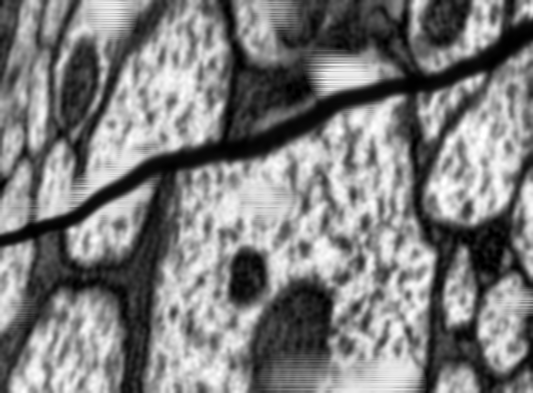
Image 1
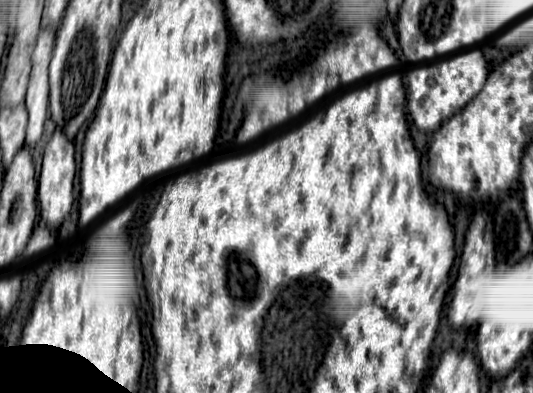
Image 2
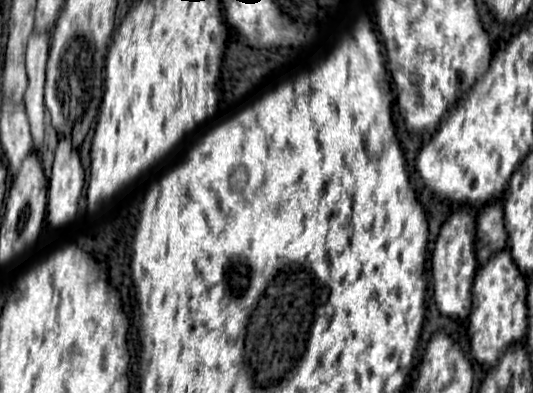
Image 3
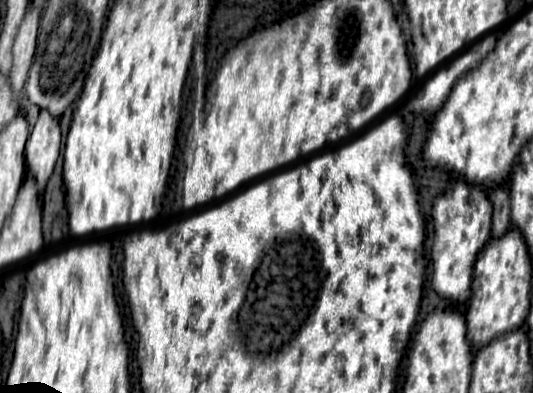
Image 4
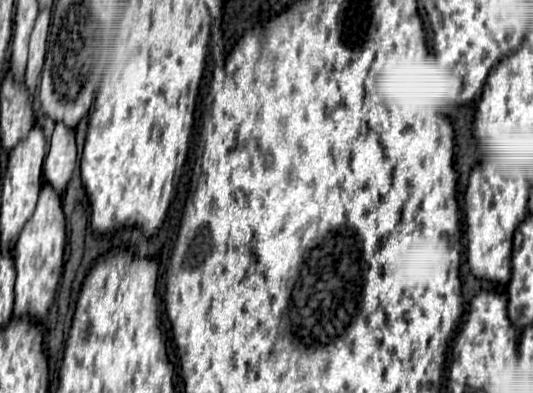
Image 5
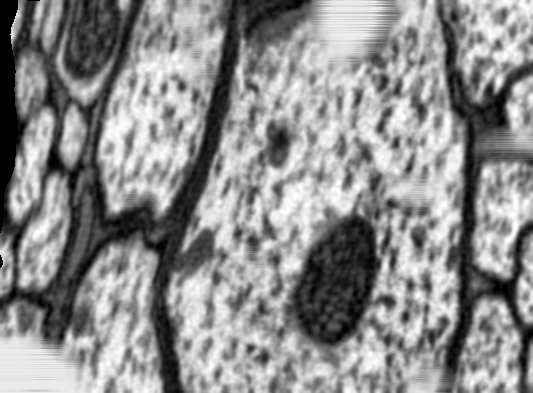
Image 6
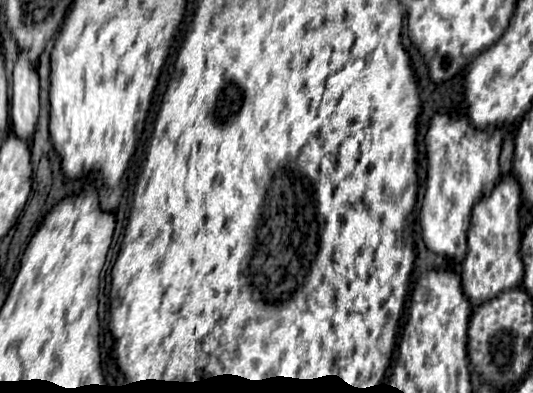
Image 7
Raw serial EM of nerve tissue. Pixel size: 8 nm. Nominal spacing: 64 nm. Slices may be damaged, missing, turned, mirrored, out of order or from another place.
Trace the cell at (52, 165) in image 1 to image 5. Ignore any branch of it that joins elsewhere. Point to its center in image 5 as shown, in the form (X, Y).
(57, 168)

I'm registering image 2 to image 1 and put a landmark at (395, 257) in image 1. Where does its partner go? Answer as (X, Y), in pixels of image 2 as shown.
(408, 260)

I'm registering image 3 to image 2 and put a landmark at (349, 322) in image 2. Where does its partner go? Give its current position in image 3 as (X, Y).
(335, 321)

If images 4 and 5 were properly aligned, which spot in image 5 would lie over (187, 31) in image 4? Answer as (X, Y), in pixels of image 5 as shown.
(204, 39)

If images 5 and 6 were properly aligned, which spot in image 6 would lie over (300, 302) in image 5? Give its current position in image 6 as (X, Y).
(312, 306)

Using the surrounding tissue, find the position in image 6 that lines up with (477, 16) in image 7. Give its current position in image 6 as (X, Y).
(514, 29)

